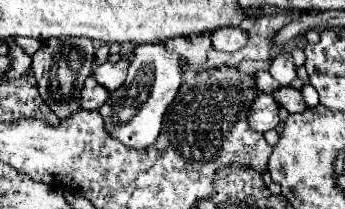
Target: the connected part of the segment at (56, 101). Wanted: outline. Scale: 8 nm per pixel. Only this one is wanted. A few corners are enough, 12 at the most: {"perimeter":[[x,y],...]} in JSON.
{"perimeter":[[45,40],[33,54],[43,102],[59,120],[81,110],[95,44]]}

